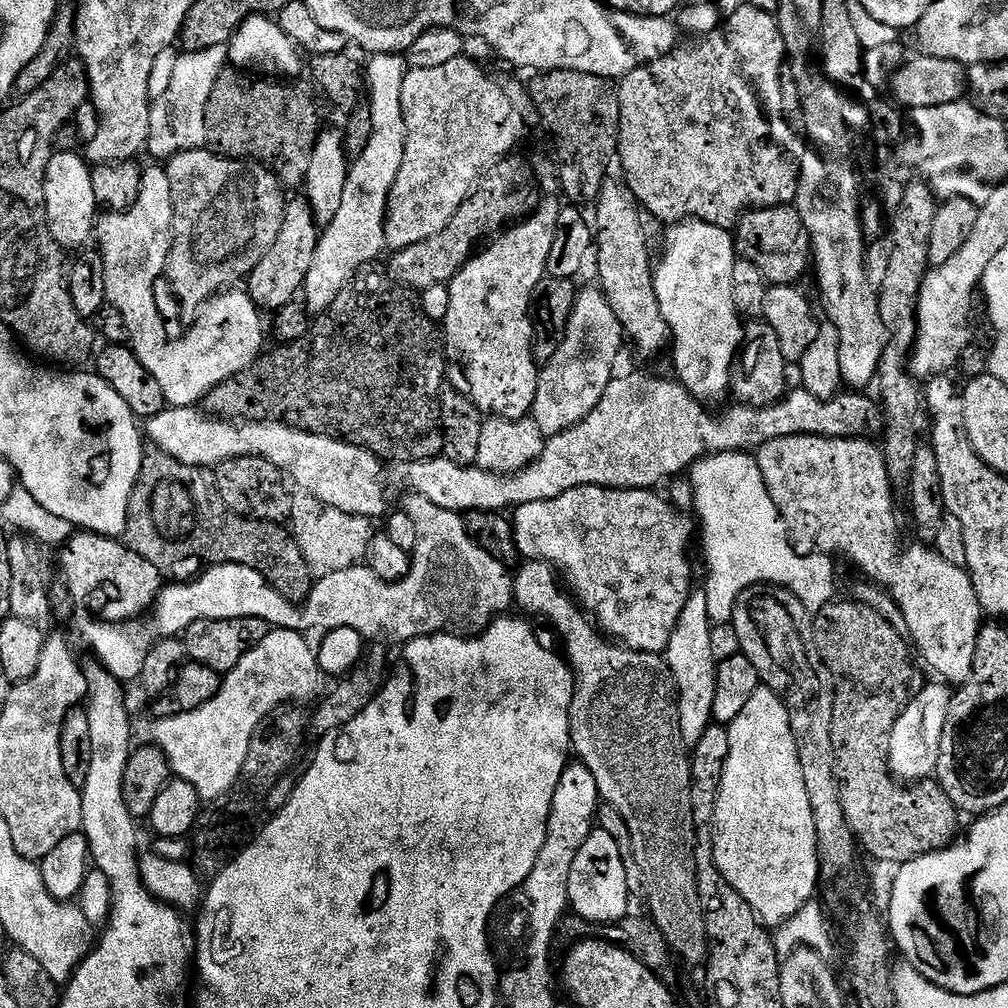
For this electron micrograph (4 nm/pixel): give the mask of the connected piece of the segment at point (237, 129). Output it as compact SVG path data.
M231 66L225 67L224 72L218 74L218 82L214 82L214 90L210 90L210 102L206 102L206 130L208 131L207 143L219 155L227 156L229 160L247 160L249 162L263 164L269 172L274 173L280 179L281 185L285 189L291 190L291 188L299 189L303 185L304 179L306 178L306 170L310 170L310 158L314 154L314 146L316 145L316 139L320 137L322 125L320 125L320 116L316 113L315 102L302 89L291 88L288 84L291 83L281 82L276 78L257 78L247 71Z

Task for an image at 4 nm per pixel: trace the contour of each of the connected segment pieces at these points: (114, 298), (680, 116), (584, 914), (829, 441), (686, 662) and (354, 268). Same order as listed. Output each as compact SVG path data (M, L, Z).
M145 167L143 174L138 202L125 212L101 215L94 229L95 239L100 239L98 251L106 266L107 303L122 314L128 331L127 343L142 366L154 374L158 386L162 386L165 405L190 408L199 405L214 386L245 372L260 359L265 351L264 328L260 325L262 312L247 291L225 290L199 309L200 317L193 322L188 336L168 340L156 305L155 288L156 276L165 275L172 249L170 178L163 167Z
M747 2L741 3L734 14L730 14L714 32L708 33L693 48L677 47L662 58L634 70L619 81L620 94L620 147L618 164L624 167L623 179L632 194L632 199L651 219L671 226L681 220L704 220L719 228L731 229L739 224L741 216L753 208L778 208L788 206L795 201L800 167L804 161L806 140L802 135L800 120L800 95L790 71L789 55L782 38L780 21L766 10L758 10Z
M598 826L593 827L586 842L582 842L582 850L578 850L574 866L570 866L568 902L575 915L589 920L592 924L611 926L629 915L630 897L626 882L626 866L622 866L622 854L618 854L614 838L610 838L610 834L606 834L606 830Z
M787 436L778 438L774 442L766 442L755 453L758 466L762 470L762 478L766 482L766 490L772 496L774 506L778 506L781 521L787 531L788 539L791 540L793 548L799 556L814 556L817 554L835 554L837 557L845 556L854 567L860 568L864 576L869 576L876 584L881 584L886 591L892 595L894 603L900 607L900 612L904 618L907 630L910 632L909 637L923 662L938 676L941 681L952 686L964 684L971 676L971 664L976 652L976 644L979 632L984 625L983 609L978 602L978 594L974 590L974 582L969 578L964 568L954 566L946 562L936 553L935 547L929 546L924 542L915 542L909 548L904 548L900 541L900 524L896 521L896 500L892 497L894 487L890 478L887 476L886 462L884 454L879 443L871 444L865 438L849 438L847 436Z
M702 590L693 591L674 626L674 634L670 634L666 649L668 675L671 676L676 689L676 705L680 711L682 738L688 746L696 744L698 738L702 738L702 734L714 722L712 707L718 656L712 653L712 631L714 625L708 619L706 594Z
M382 52L371 57L366 64L366 107L370 110L372 119L372 133L370 142L366 142L366 150L357 160L351 161L346 178L346 191L342 194L342 206L323 231L314 250L314 262L310 262L310 274L306 274L306 282L302 289L302 300L307 311L312 314L327 313L328 308L338 298L338 294L351 284L357 272L367 269L371 260L380 256L380 251L385 251L384 243L384 213L388 206L388 195L398 178L398 170L402 170L404 157L404 119L402 118L401 90L406 71L406 60L403 55Z

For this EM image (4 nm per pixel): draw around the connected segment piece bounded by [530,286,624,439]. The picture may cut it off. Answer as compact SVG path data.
M599 287L582 288L576 295L558 350L541 367L538 391L530 418L548 439L572 429L593 412L616 370L614 366L624 343L623 328Z

